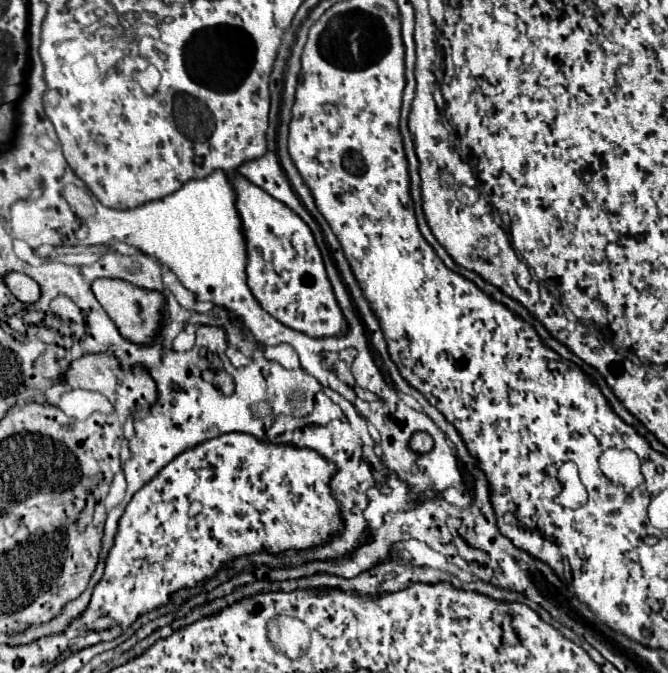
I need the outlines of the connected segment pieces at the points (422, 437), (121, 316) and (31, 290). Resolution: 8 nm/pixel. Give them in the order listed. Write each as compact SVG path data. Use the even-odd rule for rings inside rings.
M414 433L412 439L410 439L410 447L418 453L428 453L428 451L432 451L434 441L428 433Z
M96 279L96 281L92 281L90 289L126 339L130 339L134 343L148 343L156 337L156 329L160 325L162 305L164 305L162 293L136 289L128 281L120 281L120 279Z
M18 271L6 273L6 275L4 275L4 285L10 289L10 293L12 293L16 299L20 299L20 301L26 303L26 305L36 303L36 301L40 299L40 295L42 295L40 285L38 285L32 277L28 277L28 275L24 275L24 273L18 273Z

